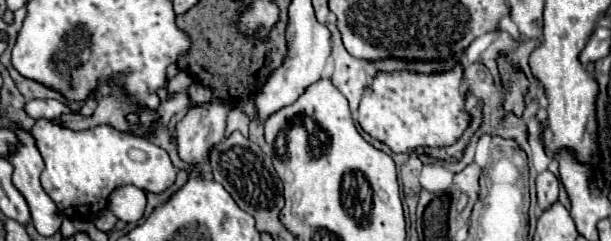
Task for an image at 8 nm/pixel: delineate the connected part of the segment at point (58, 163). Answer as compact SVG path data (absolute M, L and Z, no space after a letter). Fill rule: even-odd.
M36 120L30 134L46 162L42 188L54 200L60 214L68 218L92 220L106 208L108 196L120 186L132 184L140 190L162 192L176 178L176 168L162 148L110 126L72 132L56 126L52 120ZM134 152L142 152L142 160Z

